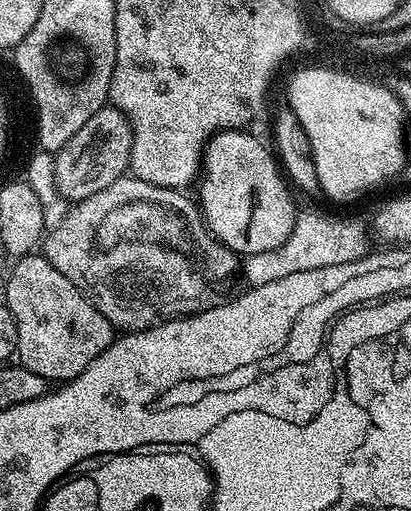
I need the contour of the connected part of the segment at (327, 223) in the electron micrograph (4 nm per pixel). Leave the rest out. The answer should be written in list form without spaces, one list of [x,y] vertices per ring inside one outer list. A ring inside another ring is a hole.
[[[302,210],[283,245],[267,249],[264,253],[244,256],[243,275],[245,271],[246,284],[249,287],[271,285],[271,281],[284,281],[292,275],[307,275],[331,265],[364,259],[370,251],[369,239],[355,220],[336,219],[333,215],[316,215],[313,211]]]

